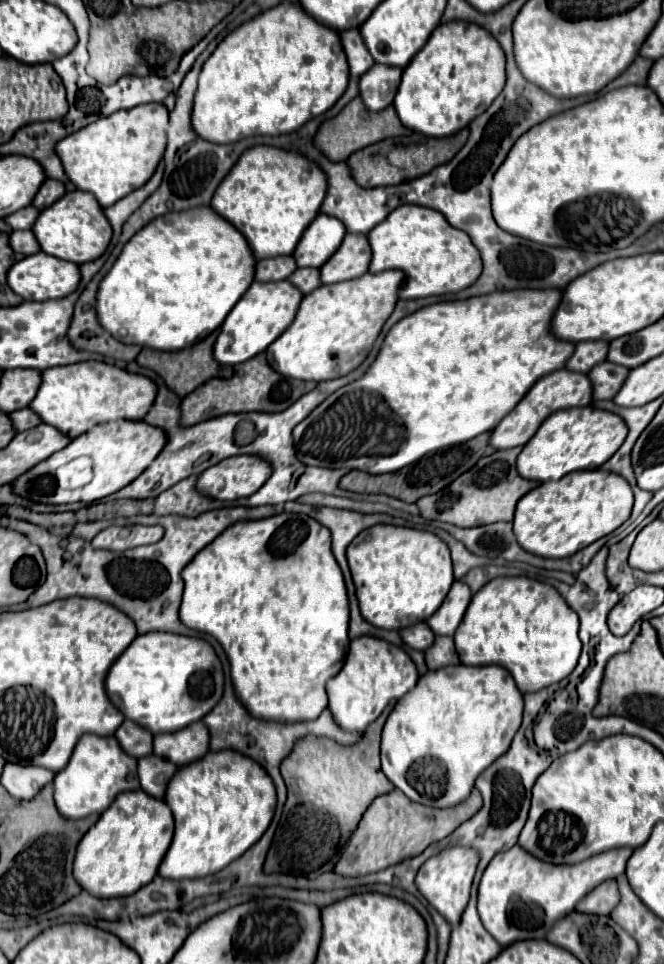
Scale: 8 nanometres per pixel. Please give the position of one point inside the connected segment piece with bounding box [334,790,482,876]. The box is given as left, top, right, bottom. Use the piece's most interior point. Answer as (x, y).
(394, 828)

